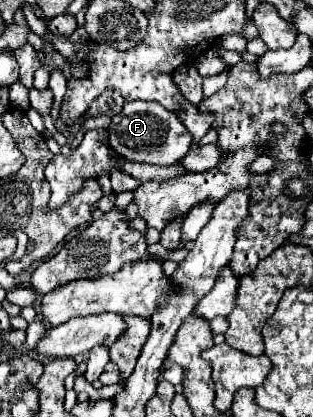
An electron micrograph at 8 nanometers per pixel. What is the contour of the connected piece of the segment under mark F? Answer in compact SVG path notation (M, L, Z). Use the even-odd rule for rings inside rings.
M129 101L123 111L111 119L109 145L127 161L151 163L151 165L173 165L181 161L191 149L191 135L173 111L153 101Z

